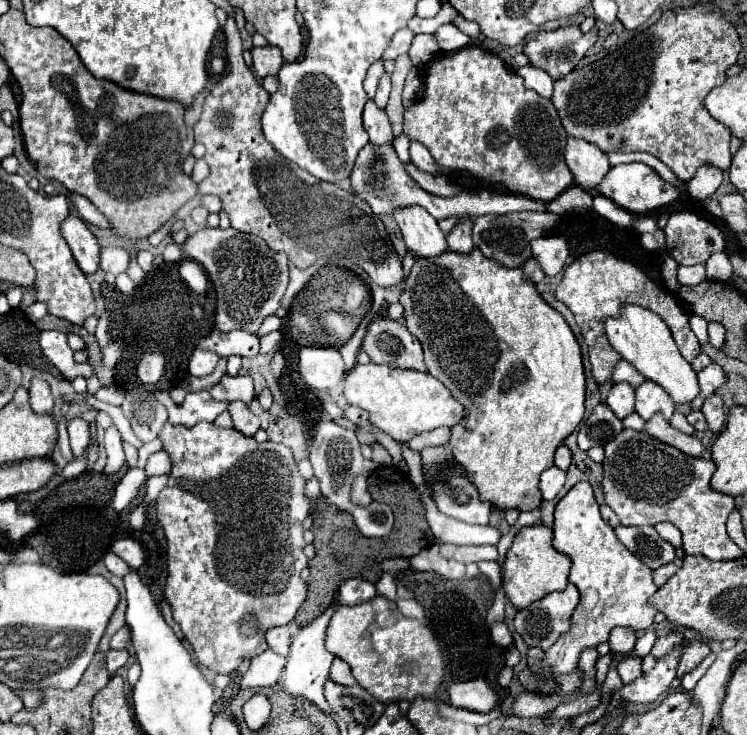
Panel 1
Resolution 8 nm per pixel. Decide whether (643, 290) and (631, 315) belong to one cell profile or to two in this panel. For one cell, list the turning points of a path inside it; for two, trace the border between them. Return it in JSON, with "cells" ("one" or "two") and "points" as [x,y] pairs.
{"cells":"two","points":[[605,321],[607,318],[620,316],[622,307],[627,304],[647,308],[647,310],[655,312],[661,318]]}

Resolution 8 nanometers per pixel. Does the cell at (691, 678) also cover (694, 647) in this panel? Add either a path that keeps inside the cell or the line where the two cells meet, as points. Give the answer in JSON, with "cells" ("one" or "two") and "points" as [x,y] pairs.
{"cells":"two","points":[[682,678],[687,672],[698,666],[702,659],[706,658],[713,650]]}

